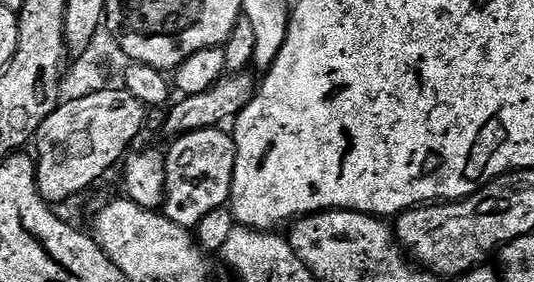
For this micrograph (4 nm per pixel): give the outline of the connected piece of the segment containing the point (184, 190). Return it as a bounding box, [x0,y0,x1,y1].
[162,127,236,229]

